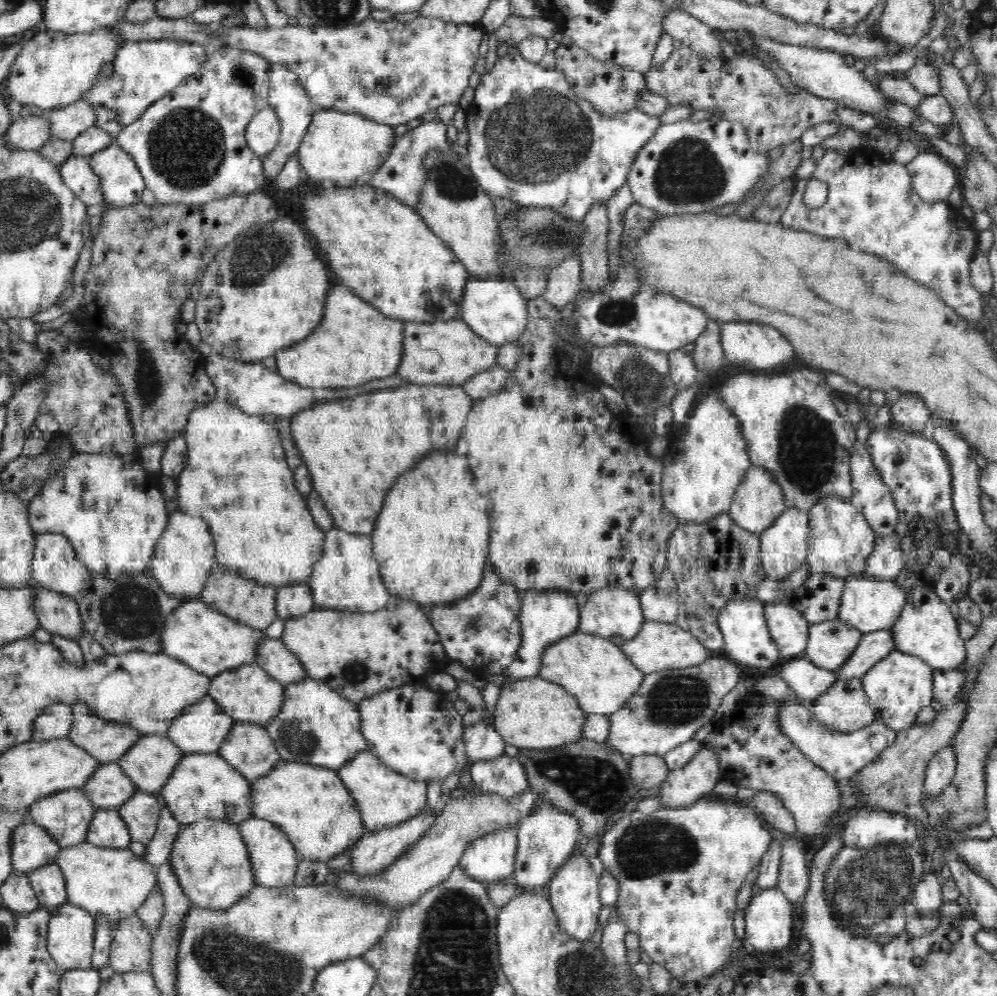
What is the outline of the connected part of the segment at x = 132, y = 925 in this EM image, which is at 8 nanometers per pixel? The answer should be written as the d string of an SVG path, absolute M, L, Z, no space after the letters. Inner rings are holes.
M136 915L119 921L111 931L109 966L115 973L150 973L152 938Z

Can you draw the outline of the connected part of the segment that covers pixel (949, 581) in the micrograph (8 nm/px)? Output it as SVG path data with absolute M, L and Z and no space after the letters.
M953 555L950 564L941 574L940 580L936 582L934 589L936 594L949 606L952 617L959 624L962 614L958 609L957 600L961 595L968 593L970 584L970 570L968 560L961 558L961 555Z

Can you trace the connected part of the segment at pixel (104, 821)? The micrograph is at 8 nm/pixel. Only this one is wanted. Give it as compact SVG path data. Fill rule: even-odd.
M101 809L94 813L87 842L103 848L126 849L133 839L118 809Z

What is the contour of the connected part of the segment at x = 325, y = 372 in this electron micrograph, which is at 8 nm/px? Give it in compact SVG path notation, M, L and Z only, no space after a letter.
M344 285L334 286L330 310L320 325L298 346L287 346L274 355L278 375L308 388L342 389L396 375L404 357L403 321L387 317L358 298Z

